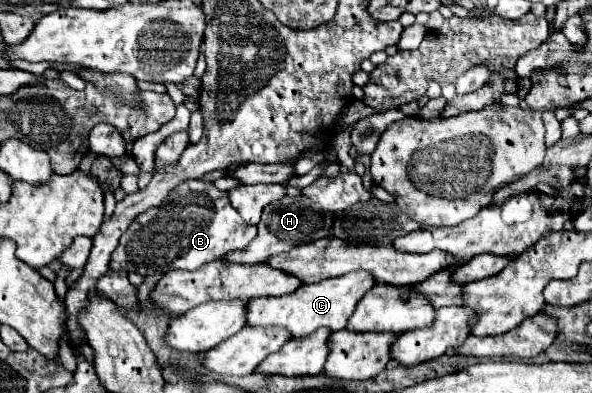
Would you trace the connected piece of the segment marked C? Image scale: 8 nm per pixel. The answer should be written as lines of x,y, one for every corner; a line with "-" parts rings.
350,272
350,274
352,280
346,276
338,276
322,280
318,284
304,284
292,294
280,298
250,300
246,308
246,326
280,326
286,328
292,338
310,336
314,330
322,326
330,330
342,330
346,328
346,322
354,312
358,300
374,286
374,276
370,276
368,272

